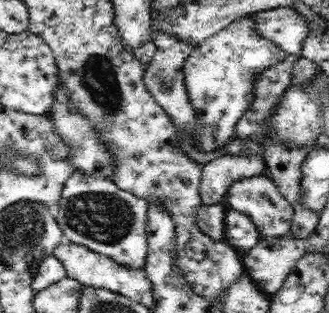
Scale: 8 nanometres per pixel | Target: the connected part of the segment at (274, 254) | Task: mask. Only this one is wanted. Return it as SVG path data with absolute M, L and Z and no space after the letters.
M292 233L281 239L260 239L251 249L247 249L247 253L243 255L243 260L241 261L243 272L247 273L251 281L255 282L259 289L263 289L266 296L269 297L281 287L281 284L289 275L291 267L297 263L297 259L303 257L305 249L308 249L309 242L308 239L295 238Z

